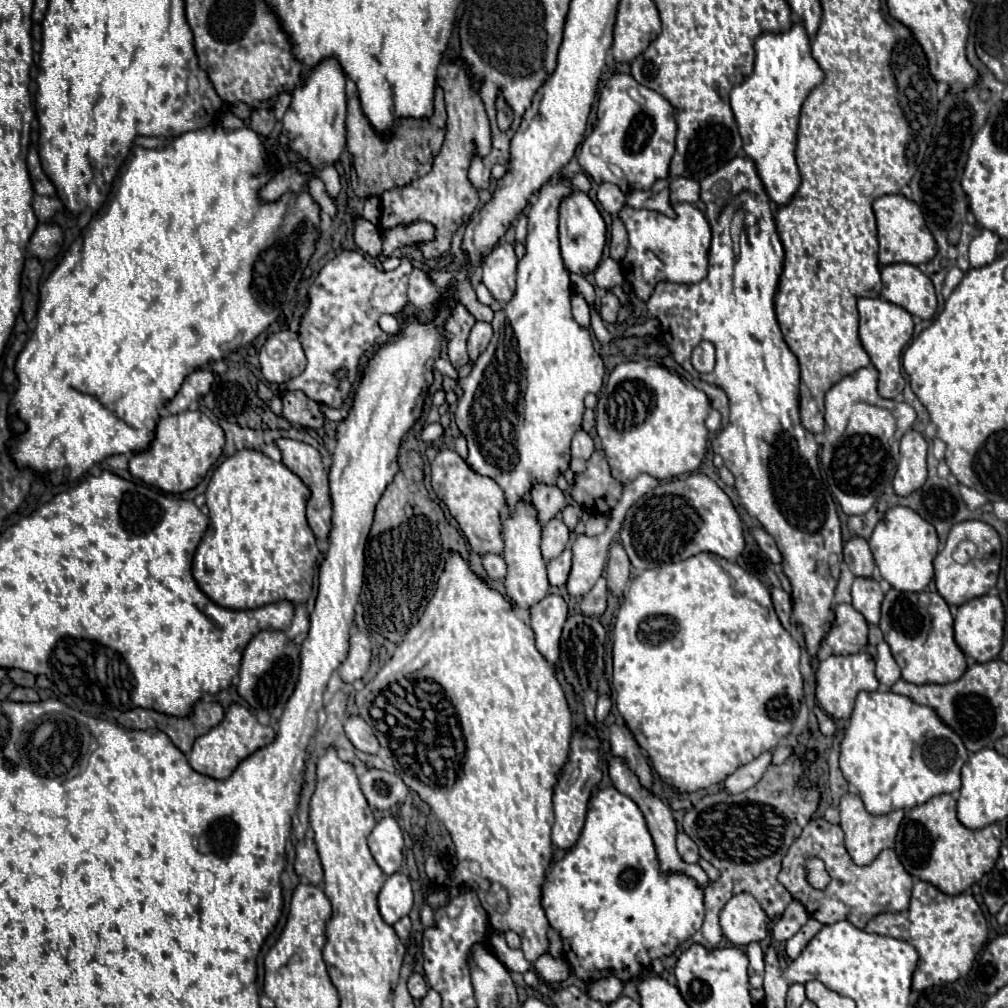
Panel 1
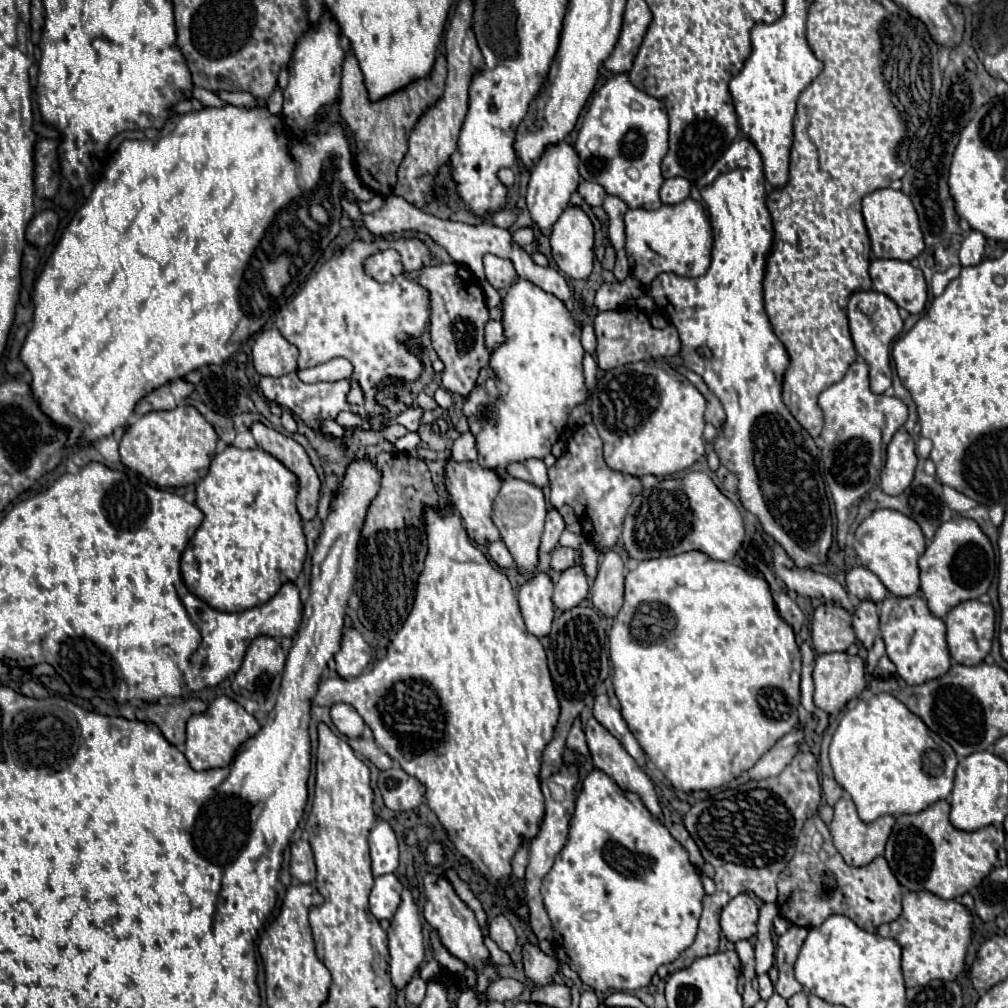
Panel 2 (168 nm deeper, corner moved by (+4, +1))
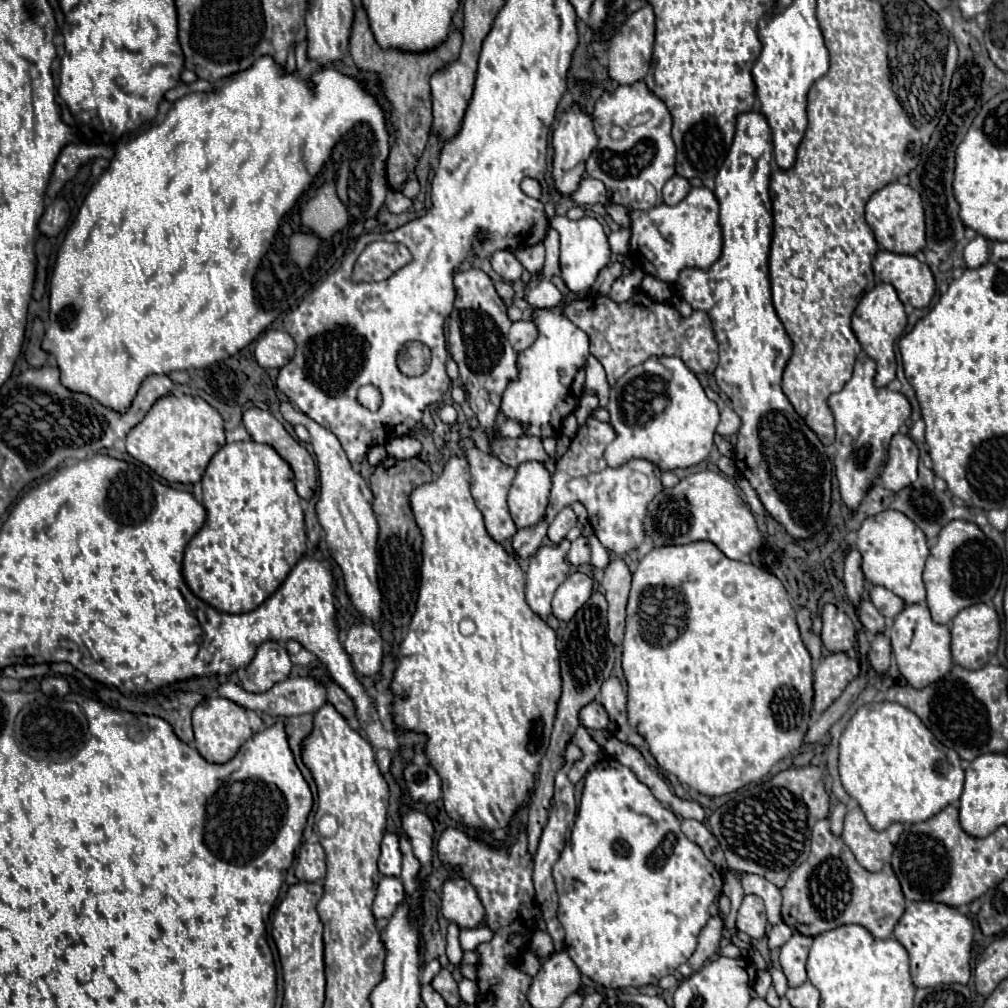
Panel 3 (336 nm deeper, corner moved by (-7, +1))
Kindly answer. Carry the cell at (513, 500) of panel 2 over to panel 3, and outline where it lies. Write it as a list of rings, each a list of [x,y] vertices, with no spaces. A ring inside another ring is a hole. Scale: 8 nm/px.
[[[528,461],[518,467],[508,493],[510,515],[518,529],[534,527],[546,517],[550,489],[550,475],[542,463]]]

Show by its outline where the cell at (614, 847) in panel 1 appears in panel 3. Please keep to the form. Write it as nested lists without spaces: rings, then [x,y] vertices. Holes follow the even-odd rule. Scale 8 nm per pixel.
[[[604,759],[600,761],[584,779],[584,791],[582,791],[582,799],[580,799],[580,807],[578,807],[578,817],[572,829],[572,839],[566,843],[560,859],[554,865],[554,883],[556,883],[556,891],[558,891],[558,919],[566,931],[566,951],[572,957],[572,961],[576,963],[576,967],[580,969],[582,975],[590,977],[592,981],[604,985],[606,989],[626,989],[626,987],[642,987],[642,985],[658,985],[660,977],[674,973],[682,963],[686,963],[690,959],[690,955],[696,951],[698,945],[698,935],[702,931],[702,927],[706,925],[706,921],[718,911],[718,897],[722,893],[722,877],[720,871],[714,867],[714,863],[710,863],[702,849],[688,841],[686,835],[680,829],[680,821],[676,819],[676,815],[668,809],[664,809],[658,799],[652,795],[652,791],[638,781],[638,777],[634,775],[632,769],[628,769],[626,765],[618,763],[616,759]]]

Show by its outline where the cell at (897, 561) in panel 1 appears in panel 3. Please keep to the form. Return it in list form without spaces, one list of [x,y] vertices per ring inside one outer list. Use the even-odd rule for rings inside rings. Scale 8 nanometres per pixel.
[[[882,511],[876,517],[868,517],[862,523],[854,545],[862,553],[862,571],[870,583],[894,591],[908,605],[926,601],[922,567],[930,555],[930,549],[926,545],[924,531],[912,519],[906,519],[900,511]]]

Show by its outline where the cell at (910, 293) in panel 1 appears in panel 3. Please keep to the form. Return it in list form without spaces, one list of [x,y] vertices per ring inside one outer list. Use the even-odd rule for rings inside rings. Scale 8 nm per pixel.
[[[878,251],[874,257],[874,275],[882,283],[892,283],[900,301],[912,307],[928,307],[934,297],[934,275],[926,263],[920,263],[914,255],[896,255],[890,251]]]

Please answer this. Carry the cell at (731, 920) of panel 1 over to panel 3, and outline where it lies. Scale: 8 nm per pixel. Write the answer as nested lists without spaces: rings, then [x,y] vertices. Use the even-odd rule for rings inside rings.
[[[746,895],[740,911],[738,911],[738,919],[736,919],[736,927],[738,931],[750,935],[752,939],[760,939],[766,935],[766,909],[764,909],[764,901],[758,895]]]

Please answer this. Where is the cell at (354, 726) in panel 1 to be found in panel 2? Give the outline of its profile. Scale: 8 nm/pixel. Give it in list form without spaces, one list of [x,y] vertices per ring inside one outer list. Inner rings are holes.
[[[347,703],[331,705],[331,721],[339,729],[339,733],[347,737],[361,737],[363,727],[365,727],[361,715]]]

